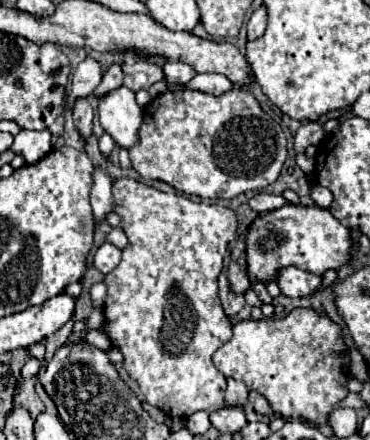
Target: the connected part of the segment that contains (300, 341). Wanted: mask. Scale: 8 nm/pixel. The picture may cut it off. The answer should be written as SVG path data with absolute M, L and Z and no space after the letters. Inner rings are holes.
M297 308L283 320L237 322L233 326L231 340L213 354L213 364L227 378L243 380L249 386L249 390L257 390L259 394L263 394L269 400L275 414L281 414L283 418L303 418L313 424L323 424L327 422L327 416L333 410L333 406L347 396L347 390L343 388L345 360L339 356L341 350L345 350L345 344L335 322L331 322L327 316L319 316L315 310Z

